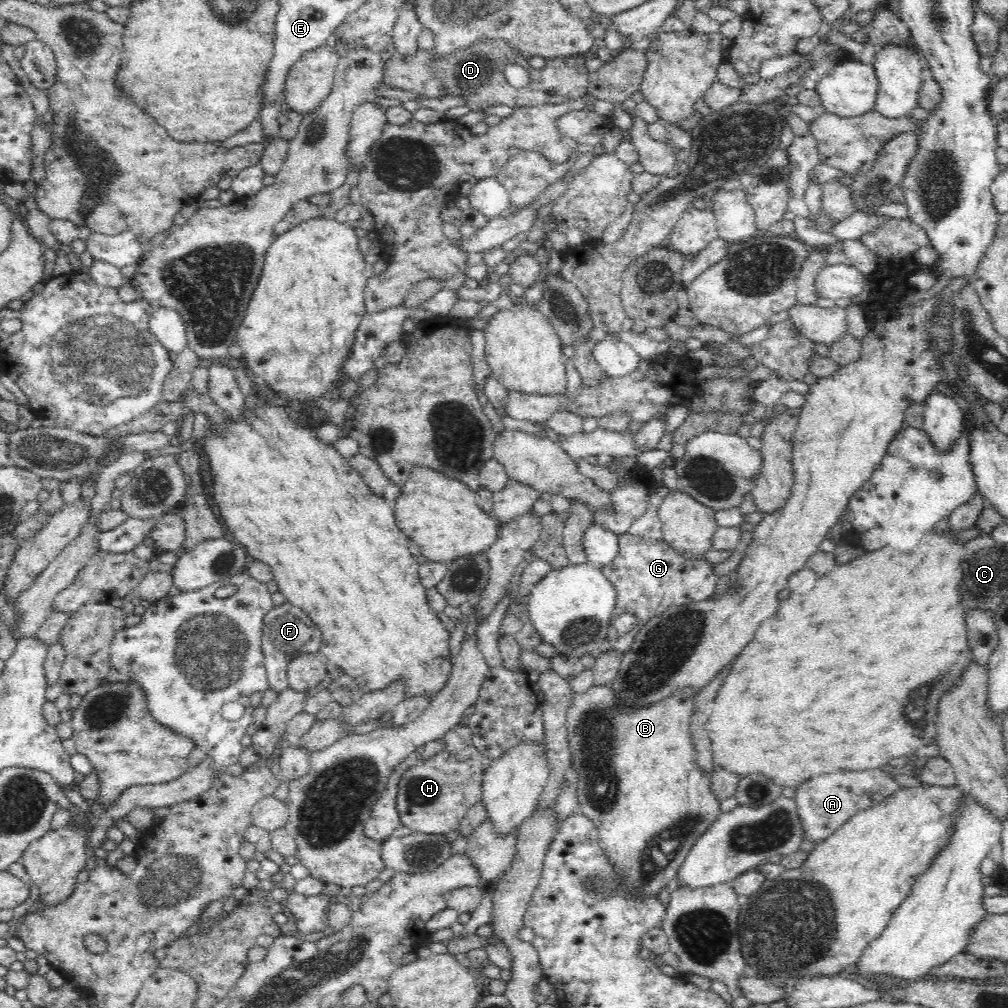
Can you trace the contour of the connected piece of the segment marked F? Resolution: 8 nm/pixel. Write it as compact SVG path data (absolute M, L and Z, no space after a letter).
M286 601L281 605L272 607L263 620L263 653L265 656L265 667L269 678L269 687L282 694L288 690L287 666L298 654L314 654L319 652L322 642L322 631L314 624L314 621L306 615L302 609Z

